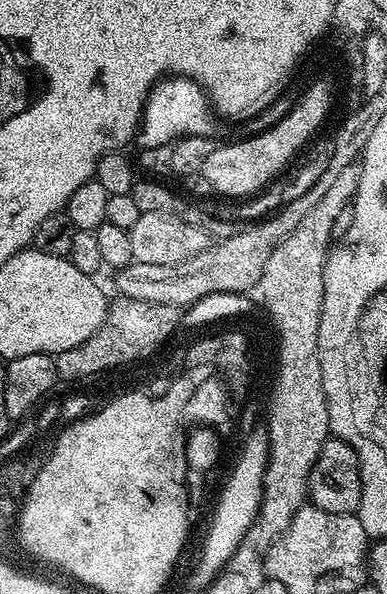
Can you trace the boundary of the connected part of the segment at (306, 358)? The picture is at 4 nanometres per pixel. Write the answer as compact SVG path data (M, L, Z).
M354 162L339 170L334 184L323 193L323 198L306 216L271 250L271 258L267 258L267 266L263 266L263 274L255 289L261 295L261 304L267 315L273 319L273 328L277 331L277 385L273 388L273 401L269 404L269 461L261 487L261 505L257 516L251 522L243 542L239 542L236 563L255 565L264 557L269 547L288 529L296 512L307 504L309 494L309 475L315 466L315 458L319 450L323 450L326 440L330 439L329 424L331 418L327 414L327 398L323 394L323 378L326 373L321 369L323 353L319 350L319 326L321 325L321 307L323 306L323 270L325 258L329 255L333 240L331 226L344 207L351 204L357 195L361 165Z

